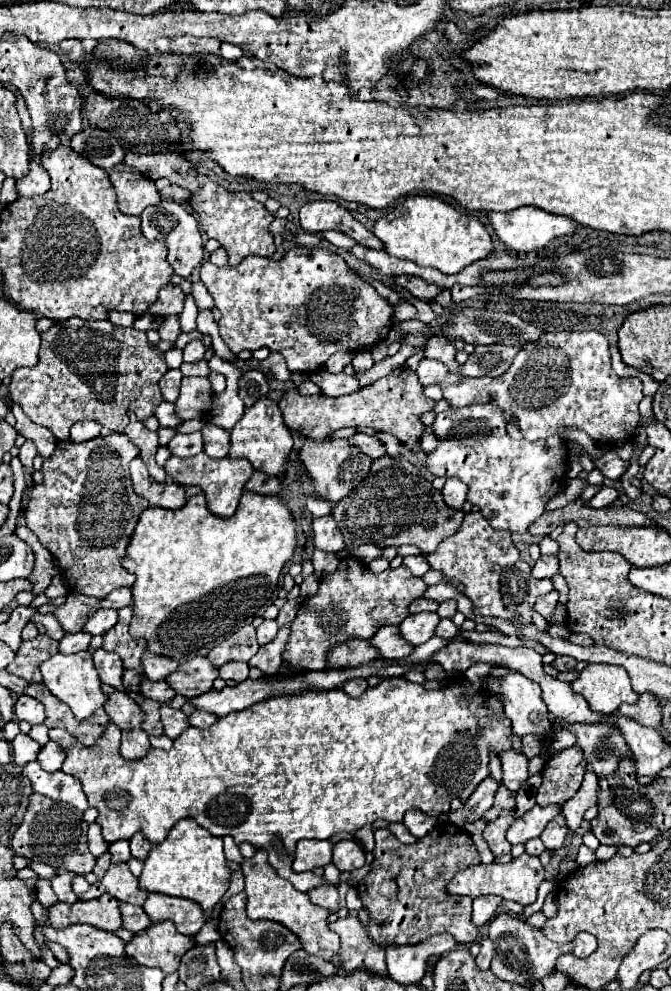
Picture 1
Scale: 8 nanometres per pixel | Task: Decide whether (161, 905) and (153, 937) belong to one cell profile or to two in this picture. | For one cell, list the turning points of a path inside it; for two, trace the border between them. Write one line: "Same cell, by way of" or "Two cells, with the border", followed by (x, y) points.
Two cells, with the border (152, 924), (168, 920), (173, 921), (179, 933), (194, 937)

